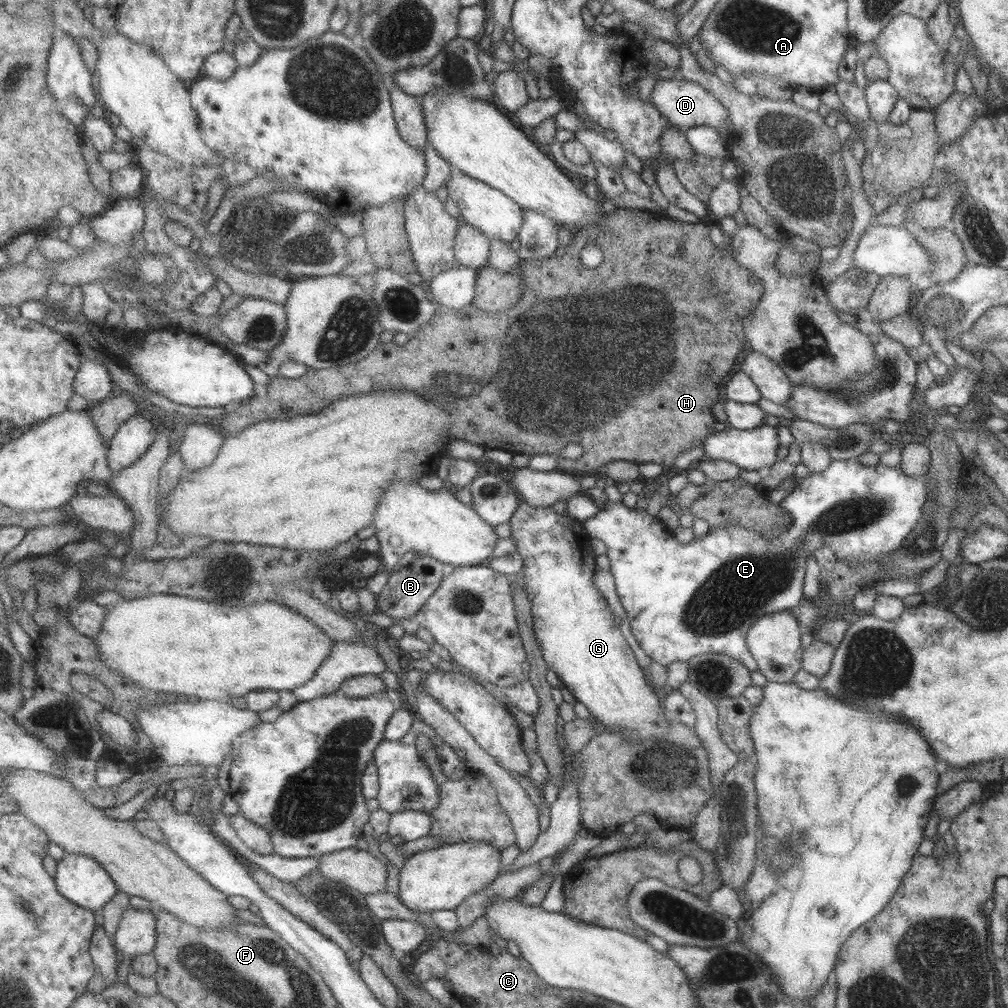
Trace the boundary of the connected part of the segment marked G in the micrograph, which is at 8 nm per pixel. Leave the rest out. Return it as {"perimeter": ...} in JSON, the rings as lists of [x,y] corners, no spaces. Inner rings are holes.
{"perimeter":[[[523,497],[518,506],[517,512],[511,517],[511,537],[516,544],[517,553],[523,557],[524,561],[524,582],[525,591],[532,602],[532,614],[534,615],[534,629],[537,635],[543,656],[549,665],[549,669],[556,672],[561,677],[561,680],[565,683],[565,688],[569,689],[579,702],[583,703],[583,706],[587,707],[591,718],[593,718],[599,725],[603,724],[605,730],[620,730],[628,740],[647,740],[648,738],[661,738],[669,730],[668,720],[666,719],[664,708],[661,708],[661,701],[655,695],[653,686],[645,680],[645,674],[643,670],[637,666],[627,642],[623,640],[619,628],[615,626],[613,622],[613,614],[609,610],[609,603],[604,596],[599,594],[599,589],[595,586],[594,573],[596,572],[595,558],[590,545],[590,535],[587,534],[583,523],[576,518],[573,518],[568,512],[560,513],[553,508],[553,506],[538,507],[532,505],[529,501],[526,501]]]}

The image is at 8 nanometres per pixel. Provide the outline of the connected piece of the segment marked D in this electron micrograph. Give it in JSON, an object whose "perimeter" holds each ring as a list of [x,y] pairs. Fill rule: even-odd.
{"perimeter":[[[658,79],[653,85],[653,89],[650,92],[651,104],[661,113],[661,116],[664,116],[667,119],[667,122],[677,126],[681,129],[686,129],[688,127],[694,126],[710,126],[715,130],[719,130],[722,127],[723,123],[729,124],[728,131],[730,130],[730,120],[728,120],[727,111],[724,110],[723,106],[717,102],[716,98],[713,98],[702,86],[695,82],[690,82],[687,80],[677,80],[677,79],[667,79],[661,80]]]}

